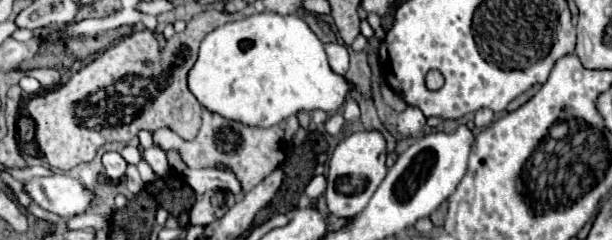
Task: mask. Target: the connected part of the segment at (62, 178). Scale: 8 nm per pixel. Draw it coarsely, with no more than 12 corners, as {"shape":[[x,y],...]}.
{"shape":[[60,173],[24,189],[42,209],[68,219],[88,211],[94,193]]}

